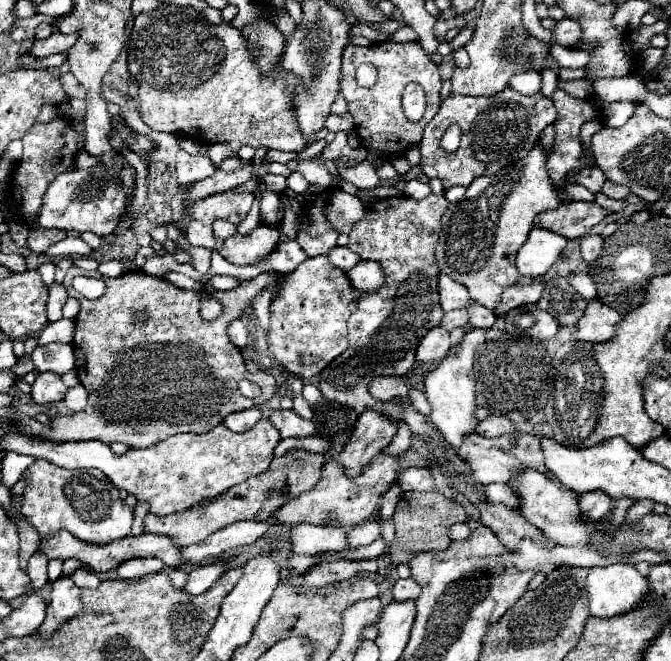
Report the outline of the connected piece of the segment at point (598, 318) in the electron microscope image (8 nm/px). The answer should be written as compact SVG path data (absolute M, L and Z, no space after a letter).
M589 299L583 317L577 323L577 339L579 341L609 341L615 331L615 323L621 321L621 315L605 305L601 299Z

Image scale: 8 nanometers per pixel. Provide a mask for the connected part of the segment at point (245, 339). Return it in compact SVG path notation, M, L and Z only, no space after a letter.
M233 321L231 325L229 325L229 339L233 341L233 345L237 345L239 349L243 349L243 347L247 347L249 345L249 331L247 331L247 325L243 323L243 321Z

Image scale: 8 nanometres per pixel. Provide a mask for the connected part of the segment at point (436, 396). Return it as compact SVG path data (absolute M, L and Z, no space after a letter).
M473 329L473 331L467 331L465 337L455 343L449 353L439 361L439 365L429 371L425 375L425 381L423 381L423 391L425 391L425 397L431 405L431 413L429 413L429 419L431 423L441 431L441 435L445 437L445 441L451 445L451 447L459 447L461 445L461 439L467 435L467 433L473 433L475 431L475 425L479 423L475 417L473 417L473 411L475 411L475 375L473 375L473 355L477 351L477 347L485 341L485 333L481 329Z

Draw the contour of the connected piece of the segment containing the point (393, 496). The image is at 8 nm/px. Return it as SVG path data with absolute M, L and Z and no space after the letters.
M395 483L395 485L391 485L391 489L387 489L387 493L385 493L383 499L381 499L381 509L379 509L379 517L381 517L381 519L389 519L389 517L393 515L399 497L401 497L401 489L399 489L399 485Z

